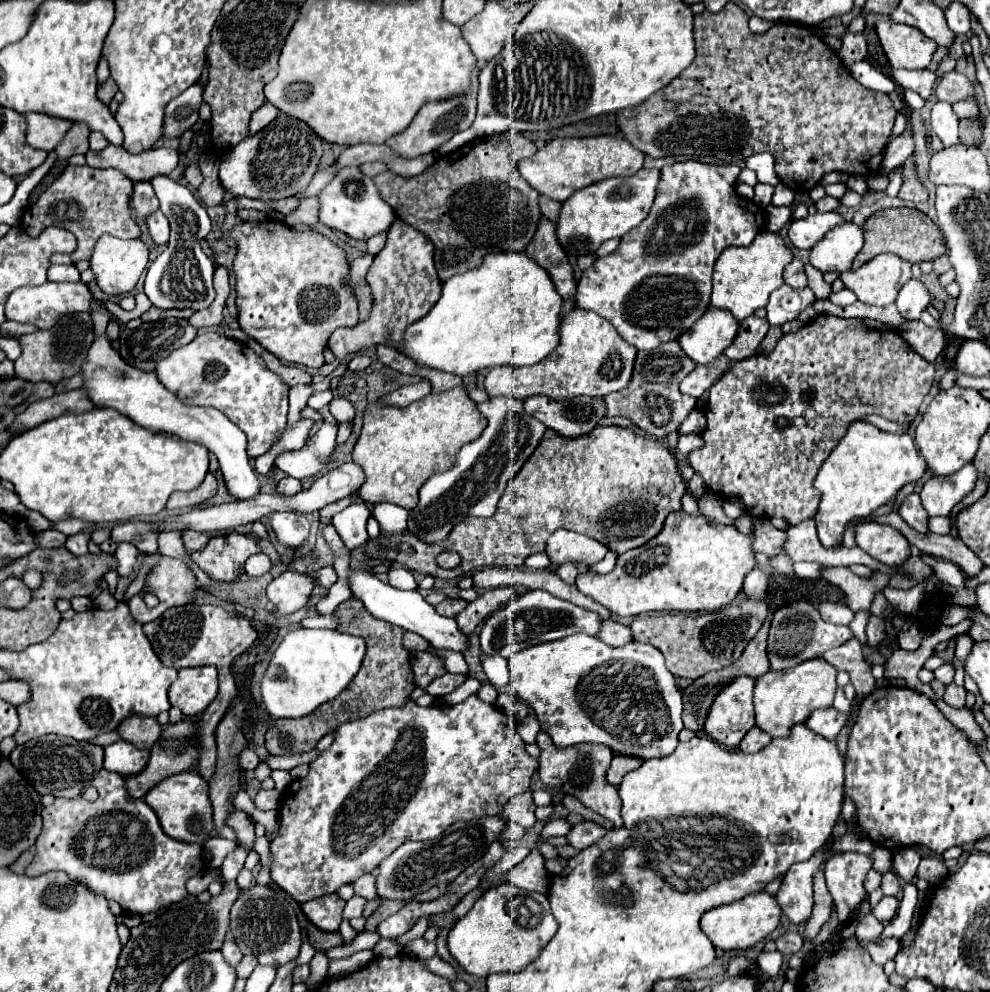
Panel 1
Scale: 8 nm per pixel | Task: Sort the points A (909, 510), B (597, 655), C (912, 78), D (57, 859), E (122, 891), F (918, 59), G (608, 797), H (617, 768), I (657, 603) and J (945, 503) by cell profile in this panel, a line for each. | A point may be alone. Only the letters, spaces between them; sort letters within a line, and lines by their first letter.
A
B
C
D E
F
G
H
I
J

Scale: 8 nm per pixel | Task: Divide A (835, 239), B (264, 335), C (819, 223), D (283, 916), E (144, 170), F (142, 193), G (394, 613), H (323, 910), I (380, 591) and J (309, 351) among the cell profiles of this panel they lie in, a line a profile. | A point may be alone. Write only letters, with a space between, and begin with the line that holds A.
A
B J
C
D
E
F
G I
H

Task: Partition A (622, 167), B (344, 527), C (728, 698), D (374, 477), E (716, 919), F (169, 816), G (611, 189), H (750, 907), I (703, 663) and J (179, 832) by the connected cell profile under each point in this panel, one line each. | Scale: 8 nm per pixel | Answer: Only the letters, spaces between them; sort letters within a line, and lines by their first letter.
A
B
C
D
E H
F J
G
I

